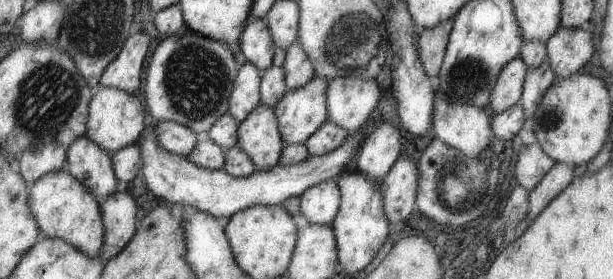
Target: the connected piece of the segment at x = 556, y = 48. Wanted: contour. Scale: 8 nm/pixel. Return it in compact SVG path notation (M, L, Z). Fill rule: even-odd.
M561 26L546 43L548 60L557 78L581 72L593 58L593 36L589 30L589 26L577 29Z

